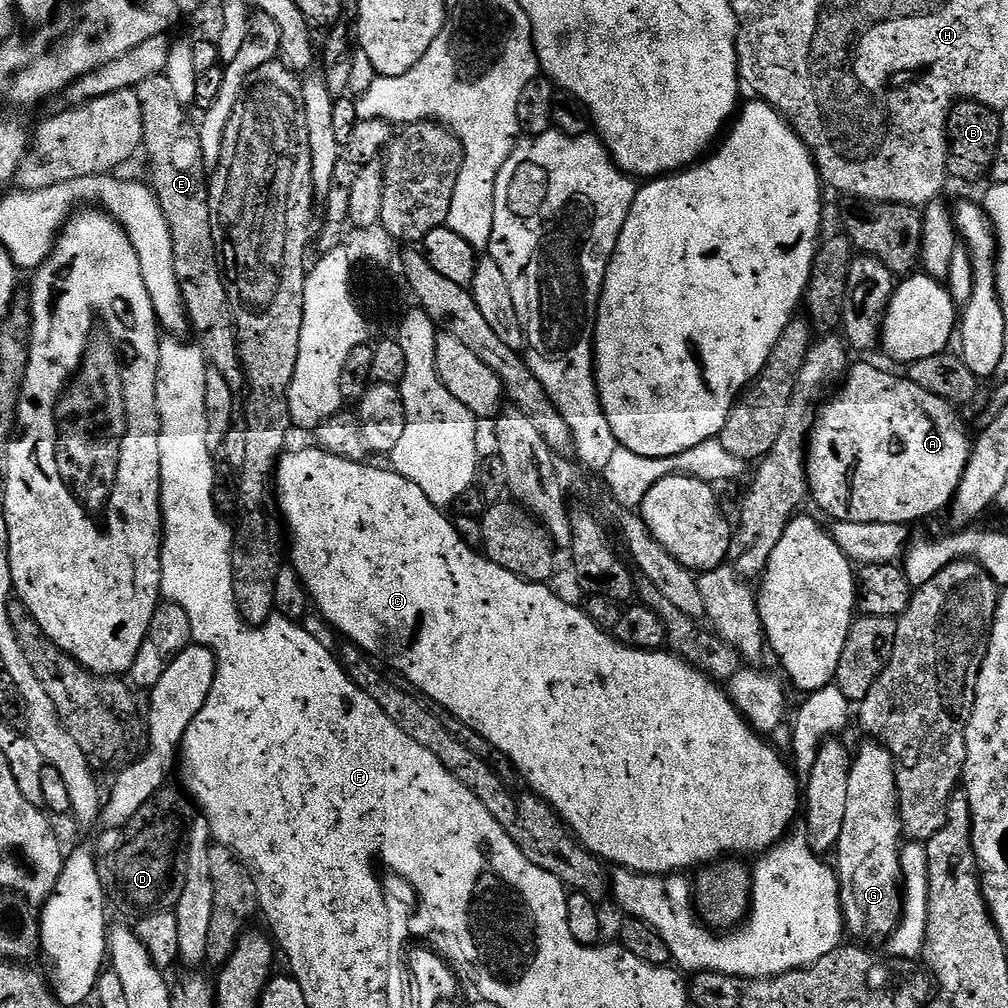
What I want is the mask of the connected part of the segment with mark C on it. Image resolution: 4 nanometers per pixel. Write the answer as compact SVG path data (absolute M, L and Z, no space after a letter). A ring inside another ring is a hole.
M311 446L312 448L300 448L297 452L293 450L285 451L280 458L280 463L276 466L276 479L274 481L274 491L278 501L278 507L282 513L283 523L286 525L287 531L290 533L290 564L296 569L296 573L300 576L300 580L304 583L304 588L308 591L311 603L347 638L351 643L355 644L361 652L369 657L375 658L377 661L385 660L392 668L397 668L406 679L407 683L421 697L427 698L433 705L441 704L447 715L458 718L462 722L466 722L466 726L470 726L474 730L478 730L478 734L482 734L482 738L486 738L486 742L490 742L495 746L497 753L503 756L509 765L520 771L520 776L529 784L531 791L539 796L541 800L545 800L549 806L553 808L561 820L567 824L569 831L579 840L580 844L587 852L597 856L602 862L607 862L609 865L615 866L620 870L629 872L642 872L646 876L667 876L669 874L680 874L685 870L683 868L692 868L691 870L699 869L701 866L707 866L721 858L748 858L751 852L755 854L763 854L769 848L775 846L778 841L783 840L789 835L790 829L793 827L792 819L802 808L802 788L798 783L798 777L788 764L783 760L781 749L779 747L767 744L765 737L761 733L752 729L752 725L744 719L744 715L734 706L734 702L728 697L727 691L717 681L709 680L703 672L699 672L693 664L688 664L682 657L673 654L668 650L651 652L650 650L638 650L620 643L615 635L609 634L605 629L599 628L589 616L584 613L583 607L572 604L567 604L562 597L556 592L551 592L548 589L549 585L544 582L529 582L518 578L514 574L510 574L510 570L502 570L502 566L498 566L494 561L489 560L487 556L481 554L477 549L466 546L466 542L462 542L462 538L458 534L455 523L451 519L447 520L443 516L441 509L430 502L430 498L426 498L426 494L422 494L422 490L418 490L418 486L414 486L414 482L410 482L402 474L398 474L391 467L375 468L369 462L361 462L359 460L347 460L346 458L338 458L334 454L325 452L319 446Z

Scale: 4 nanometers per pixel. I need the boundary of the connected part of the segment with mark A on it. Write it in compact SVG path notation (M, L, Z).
M853 363L836 394L837 396L832 401L829 399L817 411L812 421L812 431L808 434L806 463L808 465L808 490L811 503L816 503L826 515L832 516L833 521L886 522L887 524L903 524L905 526L912 526L915 520L924 520L927 516L942 511L943 508L945 511L951 505L952 499L956 497L958 486L962 482L962 474L968 465L970 451L970 436L968 440L968 432L964 429L959 414L956 413L959 412L957 405L952 404L949 400L938 398L938 394L930 394L930 390L922 390L922 386L914 386L914 382L910 382L903 375L895 376L892 372L883 372L882 369L875 368L872 364Z

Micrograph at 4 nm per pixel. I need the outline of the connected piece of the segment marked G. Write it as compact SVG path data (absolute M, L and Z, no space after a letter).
M867 742L855 753L849 770L846 818L843 819L841 837L834 849L834 867L840 880L840 911L844 913L844 927L849 937L860 942L875 936L891 933L899 924L904 910L904 897L900 872L902 829L900 827L900 805L896 803L896 771L892 755L879 742Z

